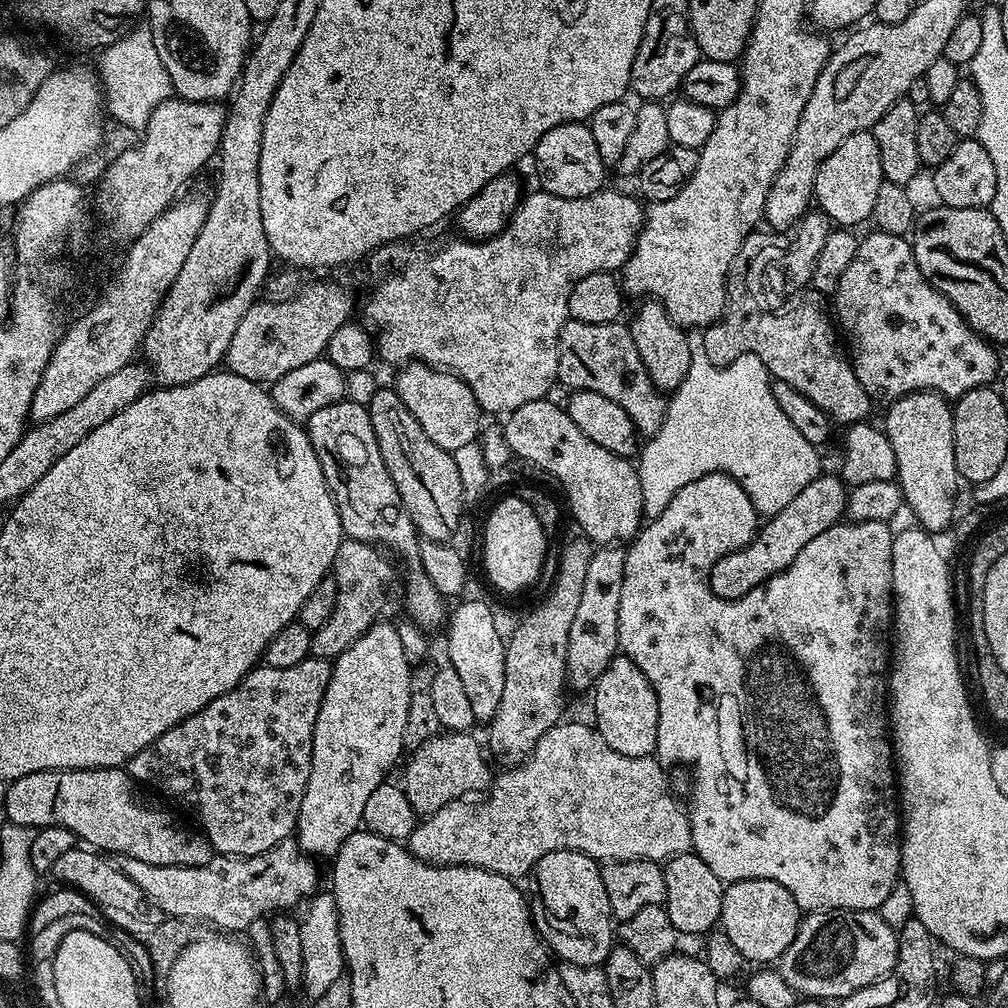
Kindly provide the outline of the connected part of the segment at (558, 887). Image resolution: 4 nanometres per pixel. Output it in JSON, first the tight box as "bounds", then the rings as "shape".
{"bounds":[531,850,614,966],"shape":[[[554,850],[535,864],[531,880],[532,923],[549,953],[557,961],[574,966],[603,965],[614,947],[614,917],[598,861],[578,850]]]}

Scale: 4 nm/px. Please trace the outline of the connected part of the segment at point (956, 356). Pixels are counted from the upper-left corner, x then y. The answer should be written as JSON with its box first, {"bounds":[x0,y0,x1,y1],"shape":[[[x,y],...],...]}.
{"bounds":[834,230,1001,402],"shape":[[[872,230],[872,233],[868,237],[863,237],[860,240],[858,250],[854,254],[854,262],[850,262],[850,266],[846,266],[846,274],[842,274],[842,278],[838,282],[834,299],[836,299],[836,312],[834,308],[835,319],[838,321],[842,332],[842,327],[844,327],[844,332],[848,335],[849,345],[847,344],[847,347],[850,349],[852,369],[856,372],[858,382],[862,382],[866,394],[871,396],[873,401],[880,402],[880,400],[884,400],[883,402],[891,402],[911,392],[936,392],[938,395],[944,397],[945,400],[954,402],[958,397],[970,390],[991,385],[1001,371],[1001,369],[999,370],[1000,360],[996,357],[997,349],[989,341],[985,340],[984,337],[978,335],[964,321],[959,310],[926,279],[922,274],[922,270],[918,270],[916,259],[912,253],[912,245],[903,236],[895,236],[894,234],[886,234],[879,230]]]}

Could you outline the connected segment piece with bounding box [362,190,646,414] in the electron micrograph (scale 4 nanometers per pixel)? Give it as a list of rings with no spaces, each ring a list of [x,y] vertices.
[[[535,190],[521,199],[520,205],[516,207],[515,214],[508,219],[508,225],[496,236],[491,236],[488,240],[470,240],[467,238],[455,238],[449,244],[444,244],[441,248],[411,248],[411,243],[404,242],[395,249],[392,256],[392,269],[377,282],[372,288],[372,293],[368,296],[368,301],[364,304],[363,323],[369,329],[374,330],[374,348],[388,364],[403,366],[409,362],[419,362],[430,364],[433,368],[447,370],[459,376],[470,386],[474,398],[480,403],[481,413],[501,412],[507,414],[518,410],[518,406],[526,406],[526,402],[543,400],[549,395],[552,383],[557,383],[558,377],[558,346],[560,345],[560,331],[565,322],[568,321],[568,303],[570,302],[570,290],[582,278],[586,278],[595,272],[615,273],[623,269],[624,264],[630,258],[633,246],[640,229],[644,227],[645,209],[641,201],[635,195],[627,196],[624,192],[608,192],[601,190],[590,194],[586,198],[558,198],[554,194],[543,190]]]

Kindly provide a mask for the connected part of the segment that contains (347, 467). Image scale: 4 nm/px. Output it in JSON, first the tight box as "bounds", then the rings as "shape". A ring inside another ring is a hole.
{"bounds":[306,398,446,630],"shape":[[[347,398],[334,402],[330,406],[322,406],[322,410],[315,412],[306,421],[306,431],[310,442],[314,446],[314,454],[318,454],[318,462],[322,466],[322,474],[326,478],[328,489],[332,491],[345,537],[358,542],[375,544],[397,557],[400,555],[404,559],[405,565],[403,564],[403,567],[405,569],[407,569],[406,567],[409,568],[404,580],[404,603],[402,605],[403,611],[405,613],[408,611],[407,619],[423,630],[436,628],[439,624],[441,627],[446,620],[445,601],[436,591],[434,582],[430,582],[430,578],[426,578],[426,574],[420,568],[418,533],[406,506],[402,506],[402,494],[398,494],[398,486],[394,486],[394,478],[390,478],[390,470],[386,470],[386,462],[380,453],[367,407]]]}

